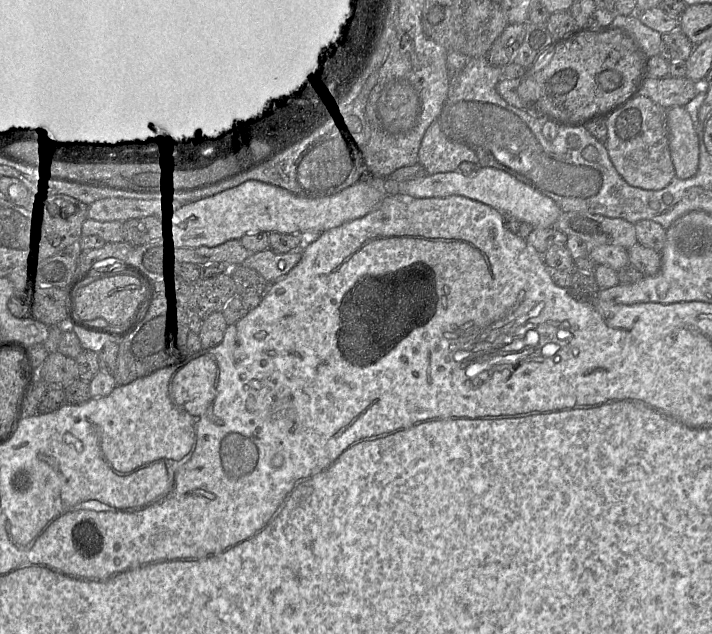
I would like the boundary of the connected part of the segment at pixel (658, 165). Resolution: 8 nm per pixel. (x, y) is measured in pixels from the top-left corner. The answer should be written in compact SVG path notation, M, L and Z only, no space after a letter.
M640 94L613 112L606 119L606 125L604 143L609 157L628 184L646 190L660 190L676 177L668 146L665 108Z

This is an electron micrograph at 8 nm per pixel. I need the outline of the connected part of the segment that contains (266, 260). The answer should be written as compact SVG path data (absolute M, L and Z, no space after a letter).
M268 248L252 253L244 265L257 271L268 283L285 277L301 260L302 248L287 253L277 253Z

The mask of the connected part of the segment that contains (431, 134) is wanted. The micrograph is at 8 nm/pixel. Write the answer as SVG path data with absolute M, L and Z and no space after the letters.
M438 118L428 127L418 152L418 162L427 171L427 175L457 171L462 162L478 165L476 152L468 145L449 139L442 131Z

